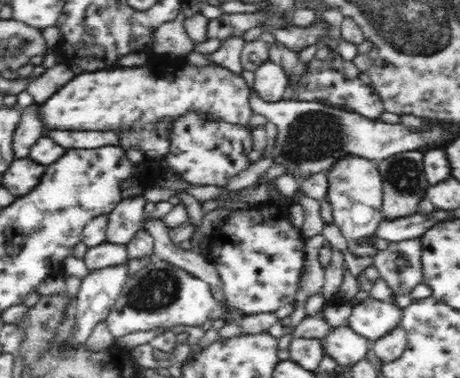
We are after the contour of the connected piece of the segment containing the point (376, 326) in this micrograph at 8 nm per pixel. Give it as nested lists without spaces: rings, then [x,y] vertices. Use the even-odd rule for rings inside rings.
[[[369,297],[351,304],[344,325],[368,341],[374,341],[400,324],[400,320],[401,310],[394,303]]]

